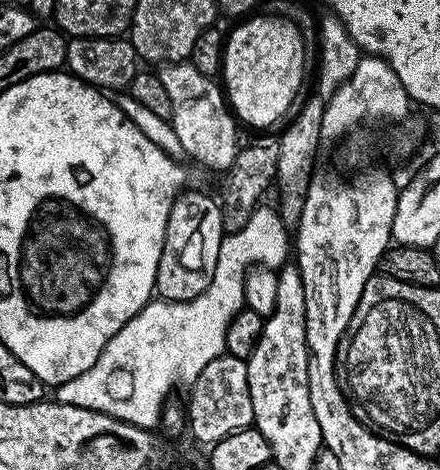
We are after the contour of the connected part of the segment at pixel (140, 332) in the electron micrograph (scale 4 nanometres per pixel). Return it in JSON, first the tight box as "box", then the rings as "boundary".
{"box":[55,207,290,431],"boundary":[[[258,207],[246,219],[246,223],[238,231],[227,234],[220,242],[218,251],[218,263],[212,276],[212,282],[193,301],[165,301],[153,299],[106,343],[102,355],[82,375],[70,379],[66,383],[55,386],[55,400],[61,401],[70,407],[86,407],[90,411],[105,413],[116,417],[119,421],[125,421],[131,425],[137,425],[143,429],[152,431],[161,424],[162,414],[169,400],[168,392],[175,387],[179,381],[192,382],[210,363],[210,359],[221,357],[226,351],[226,331],[240,310],[245,308],[244,304],[244,280],[249,269],[253,265],[265,265],[271,269],[279,270],[290,257],[290,231],[284,227],[285,218],[275,208],[264,209]]]}

